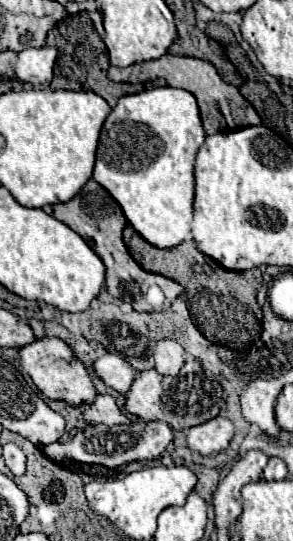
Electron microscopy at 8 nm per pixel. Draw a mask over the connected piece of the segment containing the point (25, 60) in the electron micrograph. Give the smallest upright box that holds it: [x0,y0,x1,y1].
[16,47,58,85]

